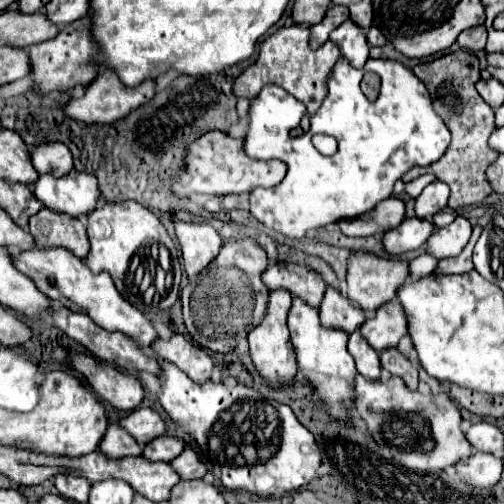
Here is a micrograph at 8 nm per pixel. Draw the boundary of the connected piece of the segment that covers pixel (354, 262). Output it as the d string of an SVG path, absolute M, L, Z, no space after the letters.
M350 251L348 257L348 273L346 273L346 283L348 283L348 299L358 303L362 309L376 309L390 299L396 297L400 285L408 279L408 261L404 259L382 259L374 253L368 251Z

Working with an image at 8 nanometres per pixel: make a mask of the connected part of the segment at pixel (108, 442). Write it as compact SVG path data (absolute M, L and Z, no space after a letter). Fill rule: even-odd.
M118 425L108 427L98 449L102 449L102 453L106 453L106 457L110 459L120 459L120 457L130 457L130 455L136 457L142 453L142 447L136 441L132 441L132 437L124 433L124 429L118 429Z

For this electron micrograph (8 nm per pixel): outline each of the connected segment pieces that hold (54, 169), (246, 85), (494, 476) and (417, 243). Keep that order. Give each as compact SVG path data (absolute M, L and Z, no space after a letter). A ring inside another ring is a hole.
M64 143L38 145L32 151L32 163L40 175L48 173L54 177L64 177L74 169L72 167L72 153Z
M300 25L282 27L260 43L260 53L258 53L256 63L250 65L248 69L244 69L236 77L232 93L236 97L246 97L252 101L258 97L258 93L264 85L274 83L306 105L306 119L308 119L322 105L322 101L326 97L326 79L330 75L332 65L338 61L338 57L340 57L340 51L332 41L326 41L322 47L312 51L312 49L308 49L308 29L304 29Z
M472 453L468 459L458 461L456 473L470 487L494 487L500 481L502 459L490 453Z
M404 219L398 227L384 235L384 247L390 255L400 255L422 247L428 237L436 231L434 223L428 219Z

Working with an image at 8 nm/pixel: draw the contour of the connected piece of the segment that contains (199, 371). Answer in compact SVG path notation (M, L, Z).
M176 333L176 335L172 335L170 341L158 339L158 341L154 341L152 351L160 359L166 359L166 361L178 365L196 383L206 383L212 377L214 363L210 359L210 355L202 347L188 341L184 335Z

